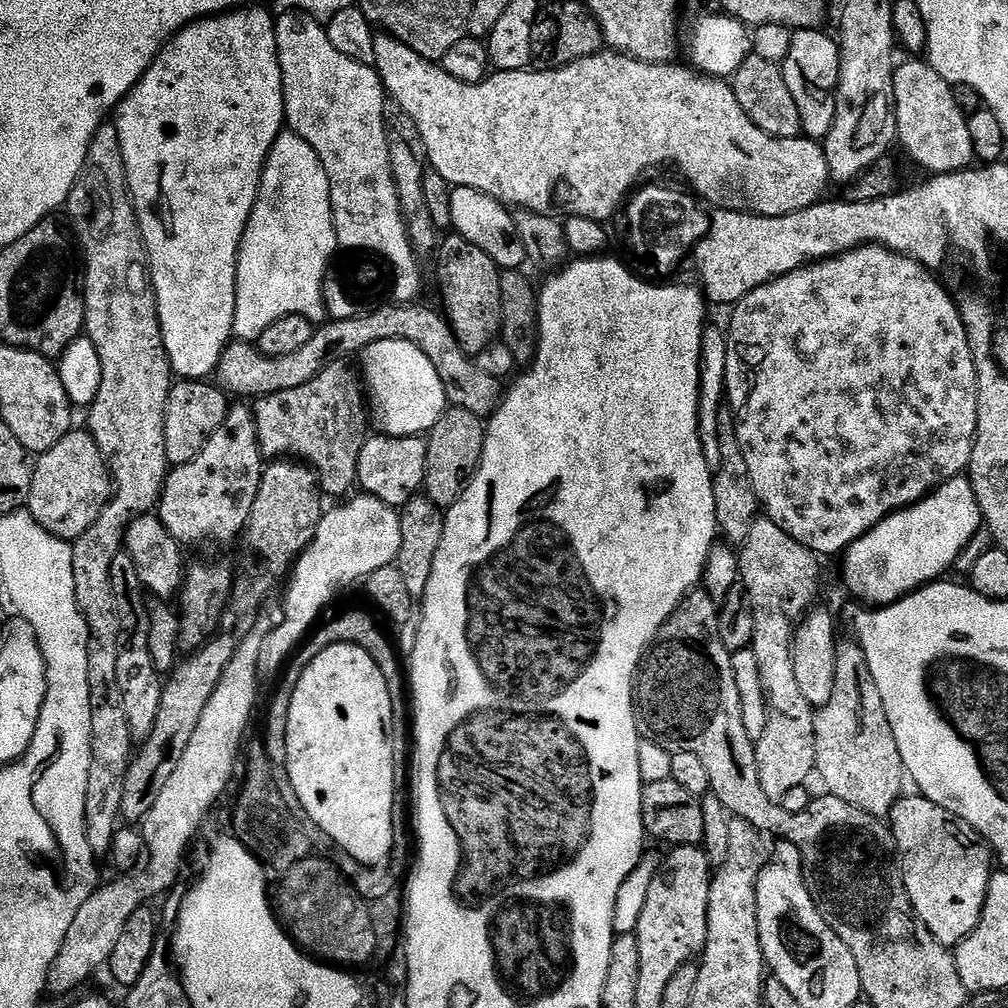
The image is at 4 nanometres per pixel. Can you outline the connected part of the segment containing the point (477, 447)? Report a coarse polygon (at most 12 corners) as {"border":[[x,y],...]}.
{"border":[[452,406],[427,433],[422,492],[455,506],[480,467],[486,424]]}

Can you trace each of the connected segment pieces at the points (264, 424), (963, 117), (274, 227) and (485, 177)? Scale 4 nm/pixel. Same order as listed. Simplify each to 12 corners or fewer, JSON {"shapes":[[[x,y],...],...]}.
{"shapes":[[[337,362],[255,405],[260,451],[357,483],[366,388]],[[923,59],[892,77],[899,147],[928,174],[973,163],[968,116]],[[281,134],[236,255],[232,335],[325,319],[330,178]],[[601,50],[384,91],[452,188],[608,222],[676,164],[713,209],[825,199],[826,154],[731,83]]]}

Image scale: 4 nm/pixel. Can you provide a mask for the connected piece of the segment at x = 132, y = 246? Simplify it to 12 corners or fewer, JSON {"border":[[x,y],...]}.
{"border":[[115,123],[66,205],[112,498],[72,544],[88,624],[86,838],[107,857],[134,741],[114,558],[170,471],[174,373]]}

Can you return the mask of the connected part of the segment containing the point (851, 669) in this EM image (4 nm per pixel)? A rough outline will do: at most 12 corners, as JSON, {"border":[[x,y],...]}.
{"border":[[855,639],[836,645],[816,712],[816,772],[884,818],[906,773]]}

